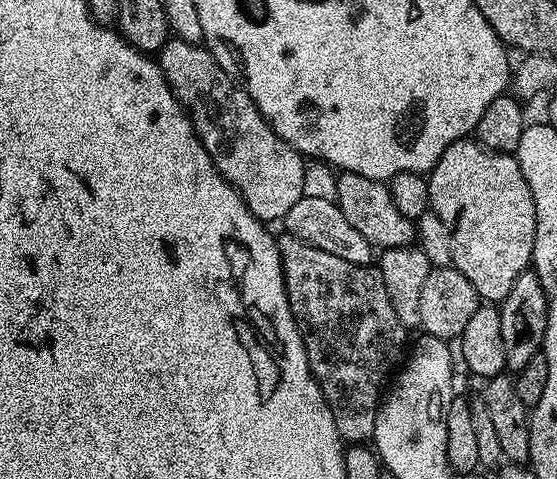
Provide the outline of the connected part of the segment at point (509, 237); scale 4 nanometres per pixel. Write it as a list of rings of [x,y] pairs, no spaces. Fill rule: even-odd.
[[[468,137],[453,141],[453,145],[449,145],[449,149],[445,149],[445,153],[441,153],[437,165],[431,168],[426,180],[429,185],[430,210],[434,211],[437,217],[441,217],[441,221],[451,229],[451,261],[453,266],[461,273],[465,273],[465,277],[469,277],[469,285],[473,285],[473,289],[477,289],[480,300],[491,305],[502,303],[504,297],[509,293],[509,289],[513,289],[513,281],[517,281],[517,277],[522,271],[530,268],[533,233],[537,229],[537,213],[533,205],[533,193],[529,193],[529,185],[525,185],[525,173],[521,173],[521,165],[515,160],[514,154],[506,151],[491,151],[474,138]]]

